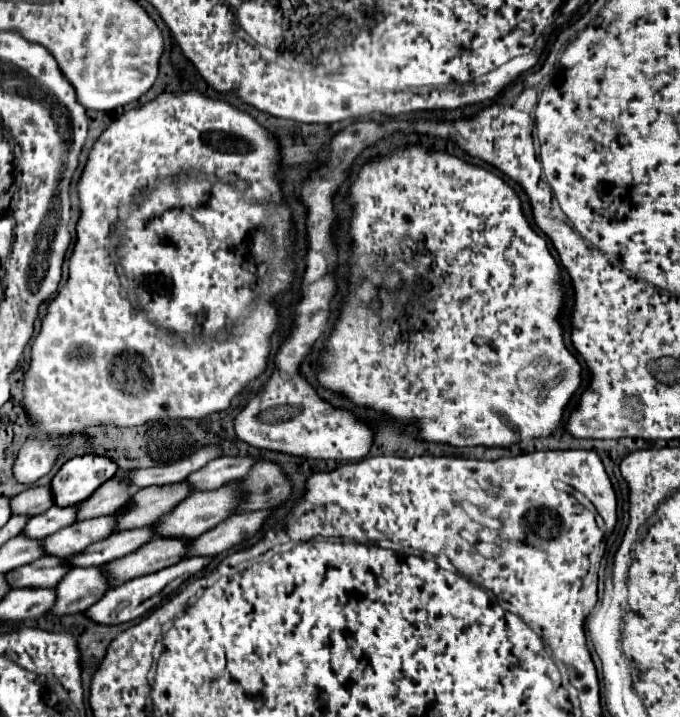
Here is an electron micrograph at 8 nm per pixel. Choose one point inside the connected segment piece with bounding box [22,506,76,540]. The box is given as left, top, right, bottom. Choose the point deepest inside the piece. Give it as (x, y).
(55, 519)

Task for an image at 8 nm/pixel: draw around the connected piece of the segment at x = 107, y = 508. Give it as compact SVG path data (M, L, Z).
M106 480L106 484L98 486L90 498L78 504L78 520L88 520L122 510L128 504L132 492L134 490L130 490L126 484L120 484L118 480Z

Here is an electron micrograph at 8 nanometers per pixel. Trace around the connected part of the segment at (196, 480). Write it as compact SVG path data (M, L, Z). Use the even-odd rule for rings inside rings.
M214 458L200 472L192 472L190 476L186 476L186 482L194 492L216 490L218 486L244 476L254 462L254 458Z

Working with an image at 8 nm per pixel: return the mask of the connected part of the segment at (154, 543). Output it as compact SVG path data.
M156 538L156 540L150 540L150 544L144 544L142 548L138 548L138 552L130 552L130 556L122 556L122 560L112 560L110 564L100 568L106 570L106 580L110 580L108 584L114 584L116 588L126 580L154 574L162 568L178 564L186 554L188 542L190 540Z

